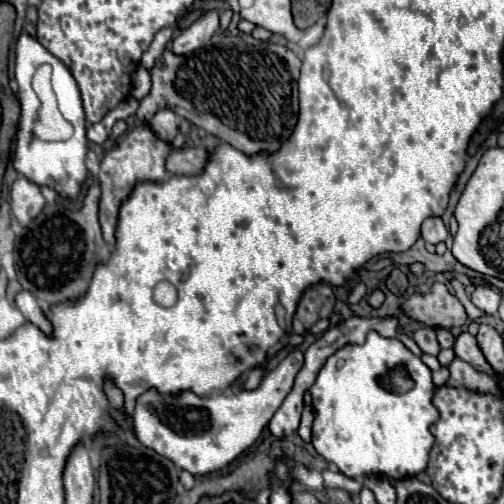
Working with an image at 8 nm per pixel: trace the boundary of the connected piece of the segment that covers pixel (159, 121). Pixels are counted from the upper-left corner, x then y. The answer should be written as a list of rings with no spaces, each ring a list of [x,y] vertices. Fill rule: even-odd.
[[[161,110],[159,114],[155,114],[155,118],[151,120],[151,128],[153,132],[165,140],[165,142],[173,142],[175,134],[179,132],[179,118],[175,114],[171,114],[171,110]]]

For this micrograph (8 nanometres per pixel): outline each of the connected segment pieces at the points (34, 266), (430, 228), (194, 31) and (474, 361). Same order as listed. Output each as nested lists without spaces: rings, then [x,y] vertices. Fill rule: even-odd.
[[[93,182],[83,198],[81,208],[69,210],[67,206],[53,202],[19,232],[15,240],[15,270],[19,284],[23,290],[33,292],[43,306],[83,296],[97,262],[109,258],[109,248],[97,222],[99,194],[99,184]]]
[[[427,218],[423,222],[423,228],[421,228],[421,238],[425,242],[431,242],[431,244],[439,244],[443,242],[445,238],[449,236],[445,224],[441,222],[441,218]]]
[[[209,10],[205,12],[195,24],[191,24],[187,30],[183,30],[179,36],[173,38],[173,54],[177,56],[183,56],[183,54],[189,54],[197,48],[203,48],[205,44],[209,44],[211,36],[217,32],[219,28],[219,16],[215,10]]]
[[[461,332],[457,338],[455,338],[455,344],[453,344],[453,350],[455,354],[469,362],[471,366],[475,366],[477,370],[483,370],[483,372],[491,372],[491,366],[485,362],[485,358],[481,358],[481,350],[475,342],[475,336],[471,336],[469,332]]]

